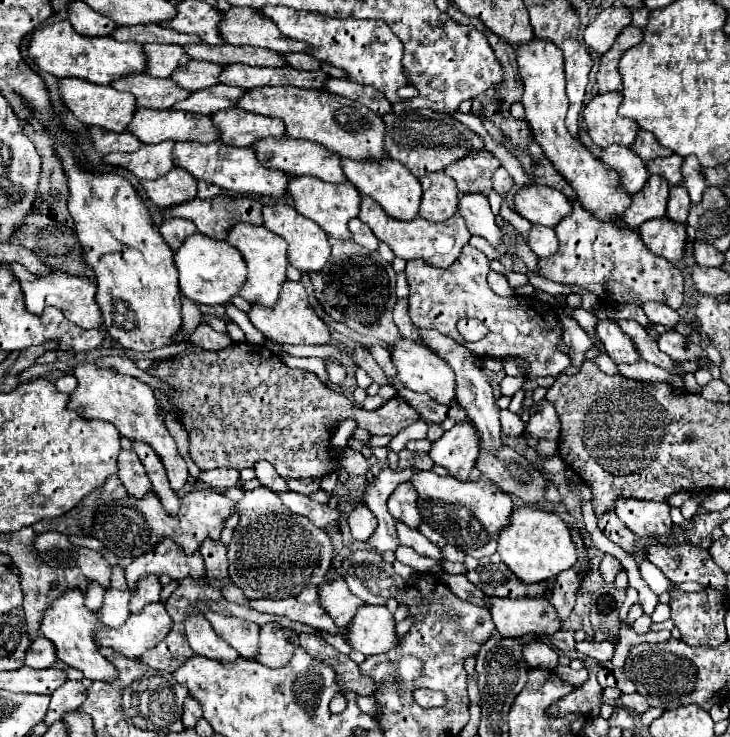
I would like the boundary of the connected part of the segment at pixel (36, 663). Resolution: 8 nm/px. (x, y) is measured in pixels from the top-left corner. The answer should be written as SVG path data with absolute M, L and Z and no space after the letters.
M38 638L30 644L30 650L26 652L26 666L30 668L50 668L56 664L56 650L54 644L46 638Z

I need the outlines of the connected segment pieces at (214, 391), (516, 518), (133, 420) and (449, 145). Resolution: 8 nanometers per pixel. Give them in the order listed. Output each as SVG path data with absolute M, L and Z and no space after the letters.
M248 342L232 344L218 352L198 350L186 356L154 360L154 364L148 368L148 374L174 392L168 396L168 404L174 408L178 420L188 432L188 454L200 468L200 472L220 466L244 470L254 468L258 460L266 460L284 480L324 478L326 474L338 472L338 458L334 456L330 442L334 436L334 428L340 426L340 422L344 422L346 418L356 420L358 428L374 436L396 436L400 430L408 428L420 418L416 410L400 396L390 398L374 412L356 408L350 398L322 384L314 372L288 368L282 358L270 352L266 346L254 346Z
M520 506L510 518L510 526L498 538L498 554L502 562L522 584L538 584L556 578L562 570L576 562L576 548L570 540L566 522L538 506Z
M94 362L78 364L74 368L74 376L78 380L78 388L70 396L68 408L72 412L76 412L80 418L86 418L86 420L106 420L106 422L114 424L116 430L122 436L126 436L128 440L138 440L138 442L148 444L158 454L158 458L162 460L162 464L166 468L166 474L168 474L170 488L178 494L186 484L188 468L186 468L186 462L176 448L174 438L168 434L162 418L156 412L160 404L156 402L156 398L152 394L152 388L142 384L136 378L122 376L116 370L98 368Z
M430 108L402 110L400 114L390 112L390 114L384 116L384 124L386 124L386 150L388 150L390 158L392 158L392 160L398 160L400 164L404 164L416 178L422 178L422 176L432 174L432 172L440 172L440 170L444 170L448 164L466 158L466 154L484 150L484 140L482 140L476 132L472 132L468 126L464 126L464 124L458 122L456 118L452 118L452 116L448 116L448 114L434 112L434 110L430 110Z

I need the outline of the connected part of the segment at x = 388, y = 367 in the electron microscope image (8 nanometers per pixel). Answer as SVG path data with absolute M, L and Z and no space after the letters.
M372 346L370 348L370 354L374 356L374 360L378 362L378 366L384 370L384 374L388 376L388 378L394 378L396 376L396 366L394 366L394 362L392 362L392 352L388 350L388 348L384 348L384 346Z

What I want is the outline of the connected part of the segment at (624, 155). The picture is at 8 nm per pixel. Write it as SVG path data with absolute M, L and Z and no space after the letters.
M610 146L610 148L602 150L602 162L612 166L620 174L622 186L626 186L626 190L630 194L640 192L650 178L646 164L630 148Z

